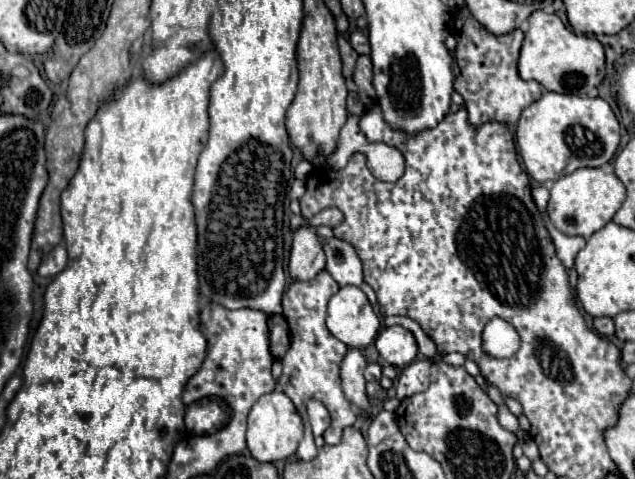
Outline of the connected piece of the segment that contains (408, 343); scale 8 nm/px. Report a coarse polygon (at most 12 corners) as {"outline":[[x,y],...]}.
{"outline":[[401,325],[375,339],[379,355],[395,367],[417,357],[415,337]]}

